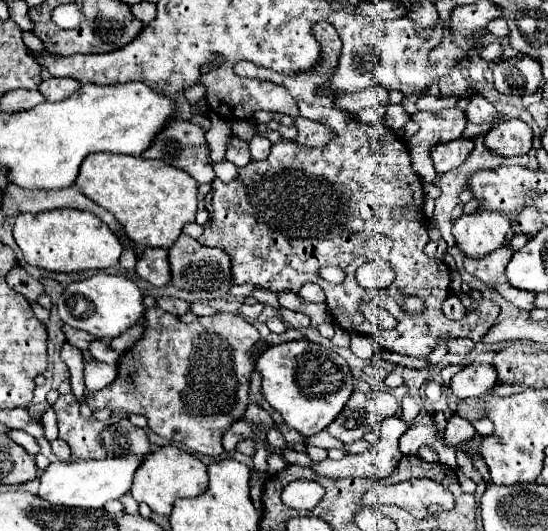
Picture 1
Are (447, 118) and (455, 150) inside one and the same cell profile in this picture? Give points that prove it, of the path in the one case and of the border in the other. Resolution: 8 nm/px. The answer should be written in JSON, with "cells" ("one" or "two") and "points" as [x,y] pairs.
{"cells":"two","points":[[437,172],[430,157],[432,147],[438,145],[438,143],[447,143],[454,139],[459,139],[462,136]]}

